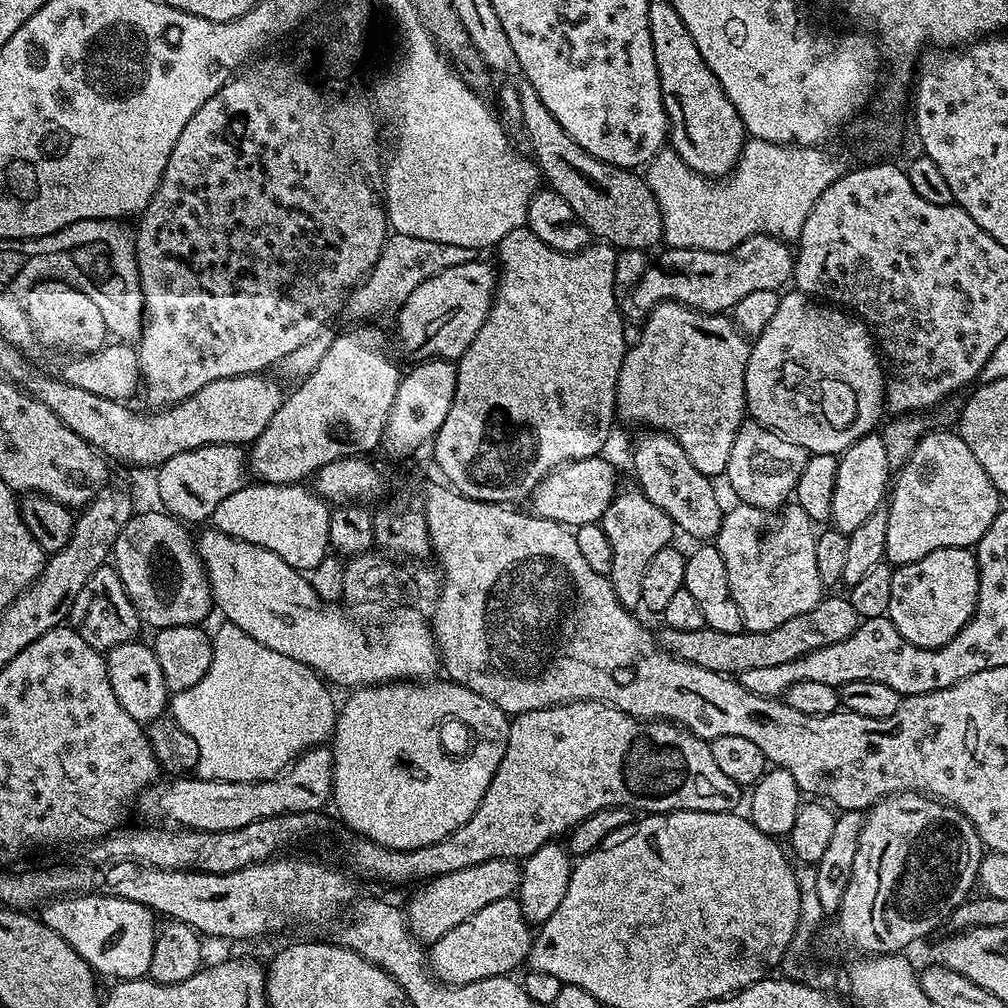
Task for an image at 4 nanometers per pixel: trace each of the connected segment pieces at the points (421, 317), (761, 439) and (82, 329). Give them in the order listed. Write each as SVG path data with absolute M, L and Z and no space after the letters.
M483 258L462 266L450 266L450 270L442 270L442 274L426 278L426 282L406 298L395 316L400 327L400 348L412 359L410 361L459 361L470 342L474 342L478 330L482 330L492 309L498 283L497 269L493 265L492 268Z
M745 422L741 424L734 438L726 475L733 484L734 490L737 491L740 503L748 504L754 510L760 508L780 510L795 493L796 483L806 466L809 455L805 448L782 438L778 433L758 423Z
M65 280L40 281L27 292L22 303L35 339L48 348L69 348L69 353L83 354L96 352L109 343L110 333L98 305Z

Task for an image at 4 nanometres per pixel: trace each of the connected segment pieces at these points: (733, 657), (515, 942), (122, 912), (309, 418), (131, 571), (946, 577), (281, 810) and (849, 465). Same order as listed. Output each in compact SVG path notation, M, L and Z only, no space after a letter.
M825 595L814 606L814 610L806 610L806 614L798 614L782 622L782 626L774 626L774 630L761 632L745 632L722 634L722 630L714 630L707 626L698 630L674 630L661 627L658 639L664 649L691 664L702 666L702 670L714 670L725 674L739 674L746 670L759 670L765 666L782 666L782 662L792 662L810 654L814 650L822 650L822 646L834 646L834 642L842 642L858 630L861 617L854 606L850 606L847 595Z
M507 896L498 902L490 902L490 906L478 910L474 918L442 934L442 938L427 949L426 959L432 975L444 984L465 984L482 978L507 976L527 961L533 935L533 929L520 909L519 899Z
M61 896L43 905L38 916L101 977L113 976L116 982L147 977L152 944L156 941L152 909L126 898Z
M364 322L352 327L356 328L329 339L326 354L322 354L322 362L318 362L314 371L299 381L300 388L285 395L274 418L270 418L270 426L266 426L266 430L262 430L262 434L252 441L246 464L251 475L252 472L256 475L257 481L265 484L295 484L303 481L303 476L311 477L330 462L356 458L368 454L364 452L376 452L381 447L383 428L387 424L395 395L398 394L402 369L388 357L388 340L383 330L376 328L380 326Z
M163 510L156 512L137 511L122 526L118 538L112 547L111 563L116 569L118 578L122 578L122 586L126 586L126 594L136 607L141 621L148 624L152 630L169 628L170 626L186 626L187 624L199 625L200 620L208 616L208 611L213 611L212 591L208 585L208 573L204 571L204 561L200 559L197 545L188 537L188 532L183 523L175 516L168 515Z
M943 548L926 554L926 558L918 558L918 562L899 565L892 573L890 582L890 606L888 619L914 646L923 648L941 648L950 642L966 626L966 622L974 614L978 602L978 566L976 554L972 548Z
M317 746L301 752L284 771L271 780L230 782L172 778L169 784L155 783L138 797L141 812L146 816L165 816L173 825L193 832L221 832L250 826L262 818L285 816L287 812L319 812L332 795L332 749Z
M869 434L839 453L838 474L834 478L831 523L840 532L853 532L874 514L890 492L890 469L886 462L886 446L883 435Z

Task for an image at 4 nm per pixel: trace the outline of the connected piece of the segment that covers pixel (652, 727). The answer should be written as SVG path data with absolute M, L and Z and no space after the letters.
M579 700L517 712L511 717L506 754L502 754L502 762L498 762L498 770L478 810L474 810L470 822L454 830L454 834L446 839L409 852L399 852L364 836L353 835L348 844L344 839L338 839L336 850L341 855L339 863L349 873L365 876L368 880L381 880L384 884L410 880L427 882L434 876L454 874L454 870L466 866L478 866L478 862L516 860L534 854L534 850L571 832L598 810L630 808L636 814L730 812L737 807L740 792L741 785L726 778L714 762L709 741L667 720L640 720L597 700Z

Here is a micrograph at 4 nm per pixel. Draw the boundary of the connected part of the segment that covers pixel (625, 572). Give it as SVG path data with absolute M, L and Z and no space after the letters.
M639 490L633 492L617 491L614 502L600 519L606 538L610 538L610 570L607 577L612 582L612 588L618 598L629 610L641 607L642 577L646 574L646 566L650 566L650 558L658 554L658 550L669 547L674 540L674 525L670 517L663 510L658 510L650 498Z

